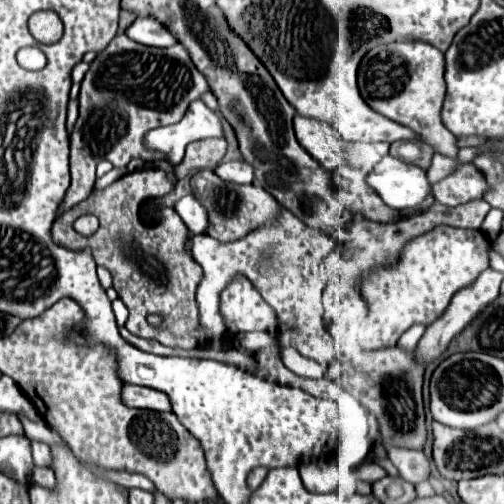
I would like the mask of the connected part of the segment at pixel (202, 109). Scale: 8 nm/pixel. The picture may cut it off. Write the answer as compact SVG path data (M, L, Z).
M196 100L178 124L150 130L144 138L144 148L164 154L166 160L176 166L184 158L184 148L190 142L204 138L224 138L224 130L220 116L202 100Z

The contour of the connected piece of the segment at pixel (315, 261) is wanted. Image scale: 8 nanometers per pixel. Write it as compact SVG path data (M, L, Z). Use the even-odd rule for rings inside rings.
M282 208L282 216L278 218L278 224L276 226L270 226L268 230L266 228L260 228L260 230L254 230L252 234L236 240L236 242L216 242L212 236L194 236L192 238L192 256L194 260L202 266L204 270L204 278L198 286L198 292L196 292L196 300L198 300L198 306L200 306L200 322L204 324L204 332L208 338L218 338L224 332L224 320L222 320L222 314L220 314L220 292L234 280L234 276L238 274L244 274L252 286L260 292L260 296L276 310L278 314L278 326L275 331L272 333L274 336L274 346L268 348L268 350L260 350L254 358L260 366L260 372L254 372L266 380L274 380L278 384L288 384L288 386L296 386L296 388L302 388L306 390L308 394L312 396L318 396L318 398L338 398L338 384L328 380L328 378L322 378L322 380L306 380L306 378L300 378L296 376L294 372L290 372L282 360L280 360L280 348L284 344L289 344L294 346L297 351L304 356L304 358L310 358L322 366L328 366L334 362L336 358L336 346L334 346L334 338L332 334L328 332L328 328L324 326L324 322L320 320L320 328L304 328L304 307L298 307L302 304L302 294L306 294L306 288L310 286L310 280L316 278L316 270L322 270L322 260L334 250L336 246L336 240L328 234L322 234L322 230L314 230L312 226L306 226L302 220L294 218L294 214L290 214L288 210Z

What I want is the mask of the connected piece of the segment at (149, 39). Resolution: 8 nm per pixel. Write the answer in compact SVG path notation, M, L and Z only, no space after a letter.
M136 18L128 30L126 36L132 38L138 44L144 46L158 46L158 48L168 48L178 44L178 40L174 38L174 34L170 34L170 30L166 30L166 26L162 22L158 22L156 18Z

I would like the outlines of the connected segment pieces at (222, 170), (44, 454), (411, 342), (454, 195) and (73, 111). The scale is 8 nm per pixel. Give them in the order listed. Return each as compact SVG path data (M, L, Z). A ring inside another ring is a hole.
M240 160L240 162L222 162L216 168L216 174L222 180L234 182L234 184L252 184L254 182L254 170L244 160Z
M32 442L32 456L34 456L34 464L36 466L44 466L44 468L52 468L54 456L50 446L42 444L42 442Z
M414 324L414 326L398 340L398 346L400 346L400 348L406 348L406 350L416 348L416 346L418 346L418 340L420 340L422 334L424 334L424 330L426 330L426 324Z
M458 162L450 176L432 186L434 198L444 206L460 206L464 202L484 198L488 190L490 184L486 182L486 176L472 162Z
M70 100L67 108L67 121L66 128L68 128L68 134L72 134L74 130L74 122L78 118L78 100Z

